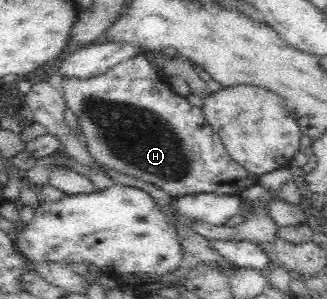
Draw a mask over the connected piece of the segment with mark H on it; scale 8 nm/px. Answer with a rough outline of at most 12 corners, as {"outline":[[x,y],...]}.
{"outline":[[144,52],[62,77],[92,158],[175,198],[256,184]]}

